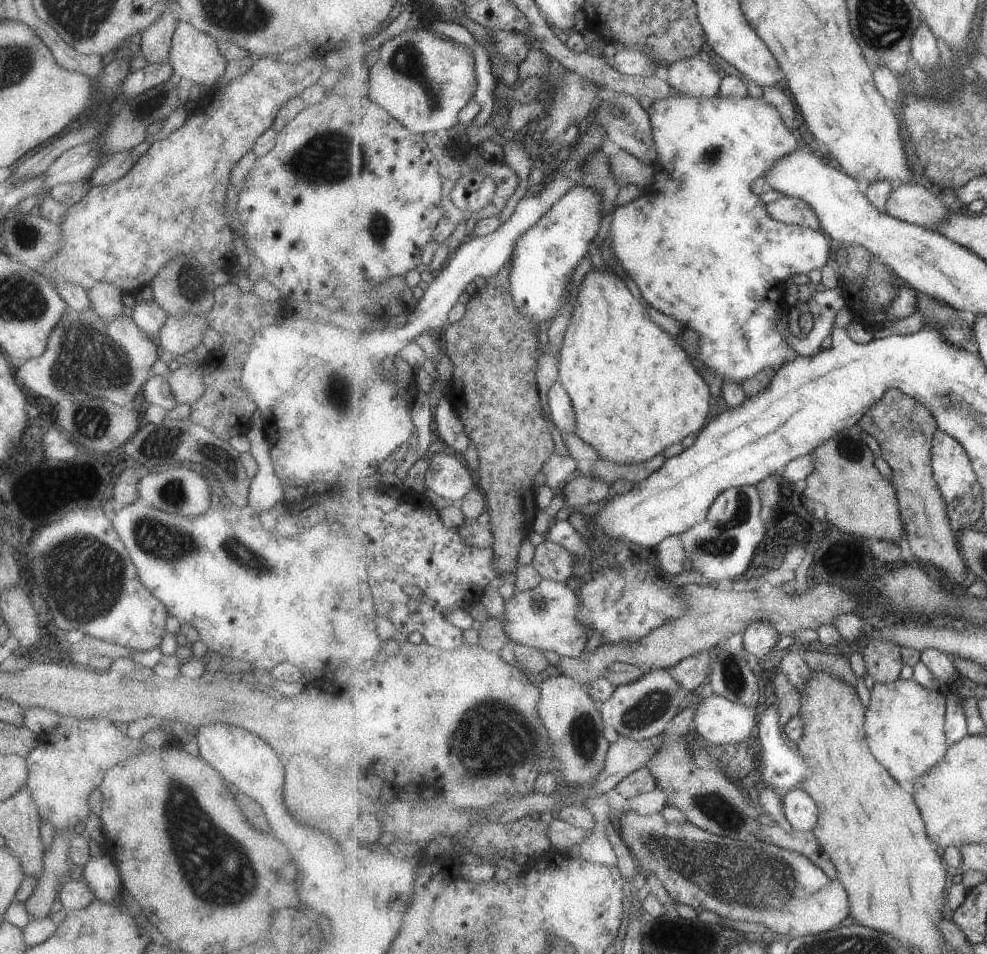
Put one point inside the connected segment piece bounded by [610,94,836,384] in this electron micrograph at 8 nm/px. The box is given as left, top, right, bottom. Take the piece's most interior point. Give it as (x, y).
(702, 245)

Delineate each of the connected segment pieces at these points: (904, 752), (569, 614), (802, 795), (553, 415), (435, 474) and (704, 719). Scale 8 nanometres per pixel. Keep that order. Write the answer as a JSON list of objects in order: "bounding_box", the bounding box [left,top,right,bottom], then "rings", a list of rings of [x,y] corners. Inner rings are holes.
[{"bounding_box":[867,679,952,787],"rings":[[[915,679],[876,683],[871,691],[867,712],[868,742],[876,758],[891,770],[899,781],[912,787],[943,762],[952,743],[947,735],[948,701],[945,690],[925,688]]]},{"bounding_box":[503,579,590,658],"rings":[[[544,579],[540,586],[524,592],[516,592],[504,610],[503,630],[510,642],[517,645],[528,645],[542,650],[553,650],[561,657],[578,658],[584,654],[590,630],[580,620],[584,600],[576,589],[567,583]]]},{"bounding_box":[785,788,821,832],"rings":[[[794,788],[785,793],[786,816],[798,832],[814,832],[821,812],[818,801],[804,789]]]},{"bounding_box":[547,379,578,434],"rings":[[[559,379],[553,383],[547,398],[550,419],[563,433],[576,434],[578,420],[576,420],[576,408],[568,389]]]},{"bounding_box":[426,453,479,504],"rings":[[[437,453],[431,462],[426,477],[428,489],[442,496],[449,503],[460,504],[475,487],[479,480],[468,464],[460,458],[447,453]]]},{"bounding_box":[695,693,760,745],"rings":[[[709,693],[698,706],[695,733],[713,745],[742,744],[757,739],[760,717],[756,706],[744,706]]]}]

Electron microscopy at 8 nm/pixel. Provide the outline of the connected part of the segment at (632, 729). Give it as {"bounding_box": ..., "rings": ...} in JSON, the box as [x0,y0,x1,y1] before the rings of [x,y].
{"bounding_box":[601,669,685,740],"rings":[[[666,669],[652,671],[636,682],[617,687],[613,695],[601,706],[606,724],[624,737],[648,740],[662,735],[668,724],[680,714],[685,699],[682,684]]]}

